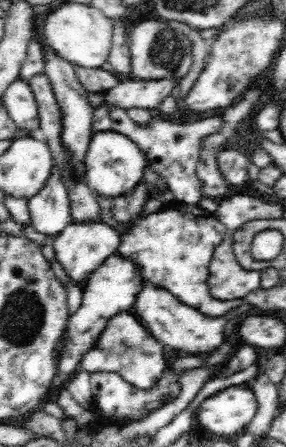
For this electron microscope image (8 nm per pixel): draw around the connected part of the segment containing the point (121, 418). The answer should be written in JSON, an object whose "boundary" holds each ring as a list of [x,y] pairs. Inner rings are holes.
{"boundary":[[[166,347],[163,351],[165,367],[163,367],[161,379],[159,379],[157,385],[150,390],[139,390],[135,388],[117,372],[95,372],[89,374],[89,379],[91,380],[91,394],[93,394],[92,403],[97,406],[97,411],[99,411],[99,415],[96,416],[96,421],[91,423],[91,429],[101,429],[107,426],[119,426],[119,428],[122,428],[131,422],[138,422],[139,419],[145,419],[151,411],[157,411],[159,408],[162,408],[165,403],[168,404],[176,397],[179,397],[182,390],[180,384],[181,375],[175,373],[173,362],[171,363],[170,359],[173,360],[181,356],[185,355],[176,353]],[[168,360],[169,365],[167,363]],[[163,401],[165,401],[165,403],[163,403]]]}

